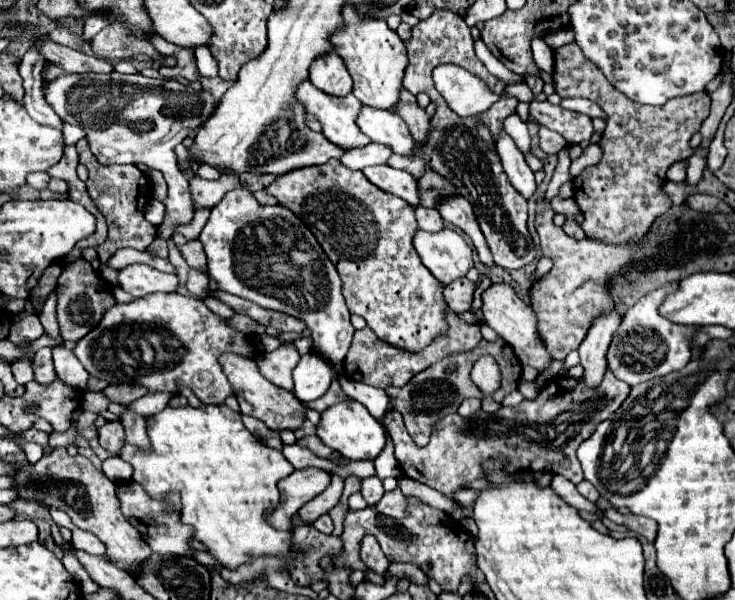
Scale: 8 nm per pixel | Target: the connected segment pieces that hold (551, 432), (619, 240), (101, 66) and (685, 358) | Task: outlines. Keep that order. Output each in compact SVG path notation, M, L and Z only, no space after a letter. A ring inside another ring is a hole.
M559 377L551 379L539 393L535 401L521 401L517 407L501 407L495 413L477 411L471 417L461 417L459 413L451 413L441 417L431 429L431 441L427 447L395 447L395 459L403 473L423 485L429 485L443 495L453 495L453 491L461 489L463 483L481 479L481 461L507 457L507 471L549 471L555 475L563 475L575 485L583 481L581 465L577 461L577 447L589 439L595 427L611 417L621 403L627 399L629 387L621 383L621 391L615 397L589 397L589 389L581 379ZM411 467L417 469L419 475L413 475Z
M577 43L557 49L553 81L561 97L591 99L609 115L607 129L599 143L603 147L603 159L597 165L583 169L583 173L573 179L573 199L585 217L581 223L585 237L611 245L641 241L653 221L671 207L671 199L661 191L665 171L675 161L687 161L693 155L689 141L709 117L709 93L699 91L689 97L677 97L661 107L637 105L605 81L605 75L583 57Z
M35 37L35 41L39 43L39 49L45 55L45 59L51 61L53 65L65 69L67 73L89 73L89 71L111 73L113 71L113 65L109 61L63 47L59 43L53 43L49 37Z
M677 283L665 285L657 291L641 297L633 307L627 309L621 325L617 327L617 331L613 335L613 341L607 351L607 365L613 371L613 375L619 381L625 381L627 385L637 385L643 381L651 381L655 377L663 377L671 371L679 371L691 359L689 337L697 331L697 327L673 325L671 321L665 321L657 313L657 305L661 305L661 301L665 299L665 293L669 289L677 289Z

